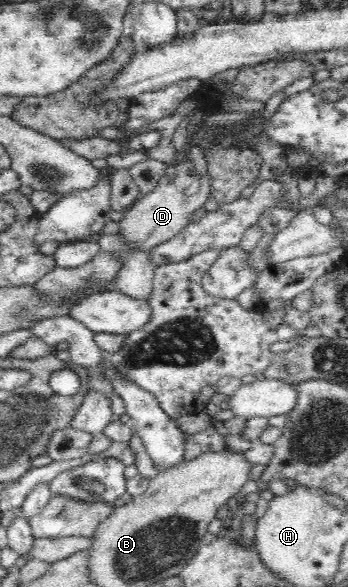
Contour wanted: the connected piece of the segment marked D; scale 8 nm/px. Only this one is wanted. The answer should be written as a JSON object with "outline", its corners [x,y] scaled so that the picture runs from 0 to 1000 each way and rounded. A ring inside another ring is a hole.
{"outline":[[[540,271],[503,281],[477,281],[448,315],[402,334],[356,363],[356,373],[342,380],[342,394],[362,399],[368,409],[414,422],[477,414],[523,397],[532,387],[589,359],[592,346],[609,336],[609,315],[615,300],[598,290],[592,295],[569,295],[557,274]]]}

